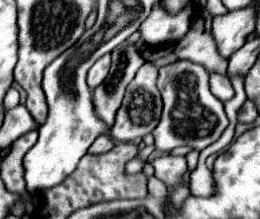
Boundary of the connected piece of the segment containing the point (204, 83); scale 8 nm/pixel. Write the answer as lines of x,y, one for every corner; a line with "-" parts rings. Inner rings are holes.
177,60
169,66
159,68
159,92
163,96
163,116
155,128
155,148
169,154
177,146
189,146
203,150
217,142
223,130
229,126
223,102
209,90
209,72
191,60

